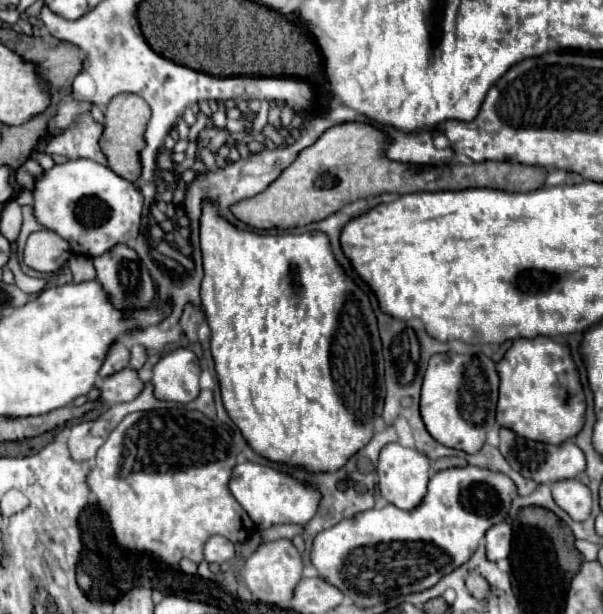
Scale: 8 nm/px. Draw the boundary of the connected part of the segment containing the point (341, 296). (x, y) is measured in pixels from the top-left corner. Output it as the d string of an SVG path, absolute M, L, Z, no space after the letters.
M205 201L201 213L201 253L203 253L203 269L205 277L201 283L201 305L211 327L211 353L215 359L215 371L221 385L223 405L233 419L233 423L241 429L247 443L263 457L275 463L297 463L311 471L333 471L345 465L345 461L363 449L373 433L375 433L375 415L379 403L379 415L383 411L385 399L385 381L383 381L383 353L381 353L381 339L377 331L377 319L371 307L369 293L355 283L353 277L347 277L343 267L337 263L327 233L313 231L313 233L277 233L277 235L261 235L255 231L243 231L231 225L225 217L219 215L215 203Z

